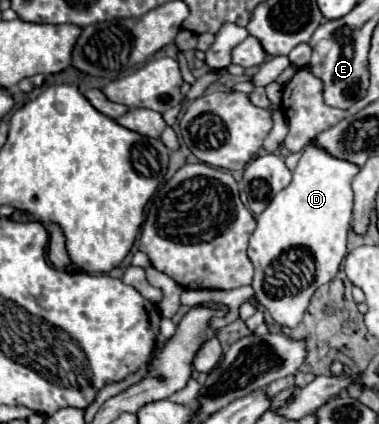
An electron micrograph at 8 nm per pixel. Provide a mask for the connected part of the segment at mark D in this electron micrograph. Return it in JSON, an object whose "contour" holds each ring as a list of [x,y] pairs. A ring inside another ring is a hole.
{"contour":[[[307,144],[291,184],[257,216],[257,228],[247,250],[255,268],[251,286],[257,304],[281,326],[295,328],[301,322],[313,292],[337,276],[347,256],[347,232],[353,220],[351,182],[357,172],[359,168],[355,164],[335,160],[321,148]],[[295,250],[303,256],[293,256]]]}

